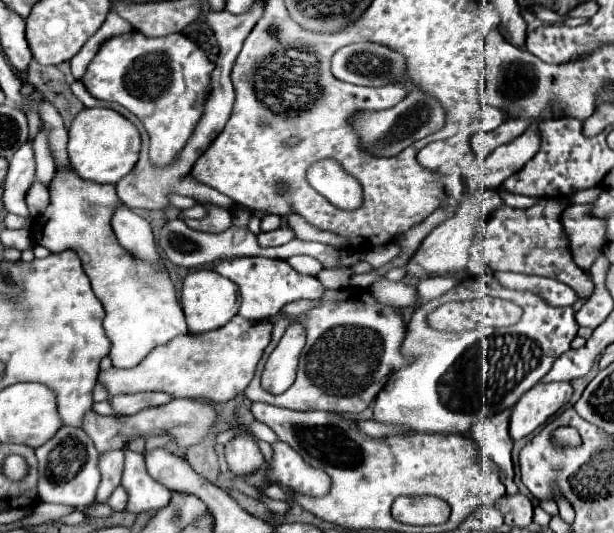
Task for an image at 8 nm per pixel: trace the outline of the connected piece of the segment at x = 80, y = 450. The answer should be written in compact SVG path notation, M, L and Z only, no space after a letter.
M61 425L59 431L41 447L35 449L39 459L39 499L45 503L63 503L73 507L87 507L95 501L101 473L97 467L97 449L83 427Z

